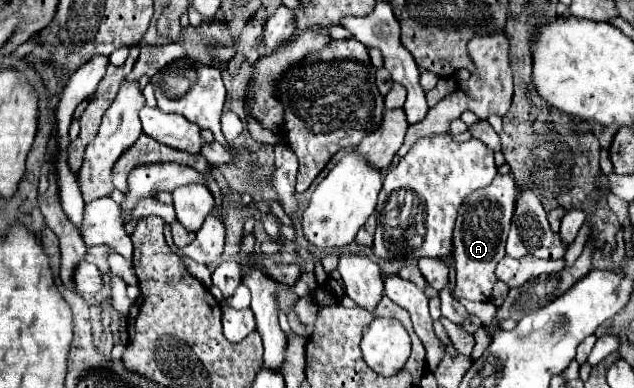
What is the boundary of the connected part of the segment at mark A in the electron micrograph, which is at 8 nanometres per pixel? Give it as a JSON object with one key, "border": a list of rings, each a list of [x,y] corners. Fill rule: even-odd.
{"border":[[[496,175],[488,187],[472,191],[458,209],[454,229],[456,259],[456,295],[468,301],[488,301],[496,283],[496,265],[502,261],[506,237],[510,231],[518,187],[510,175]]]}

